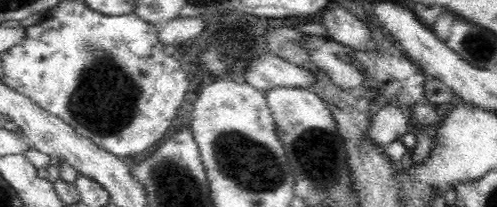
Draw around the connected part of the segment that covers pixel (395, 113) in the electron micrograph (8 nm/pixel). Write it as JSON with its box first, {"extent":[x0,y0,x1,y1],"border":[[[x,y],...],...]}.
{"extent":[367,103,415,147],"border":[[[388,103],[372,115],[371,122],[367,127],[367,137],[375,145],[383,147],[402,139],[415,126],[407,109]]]}

